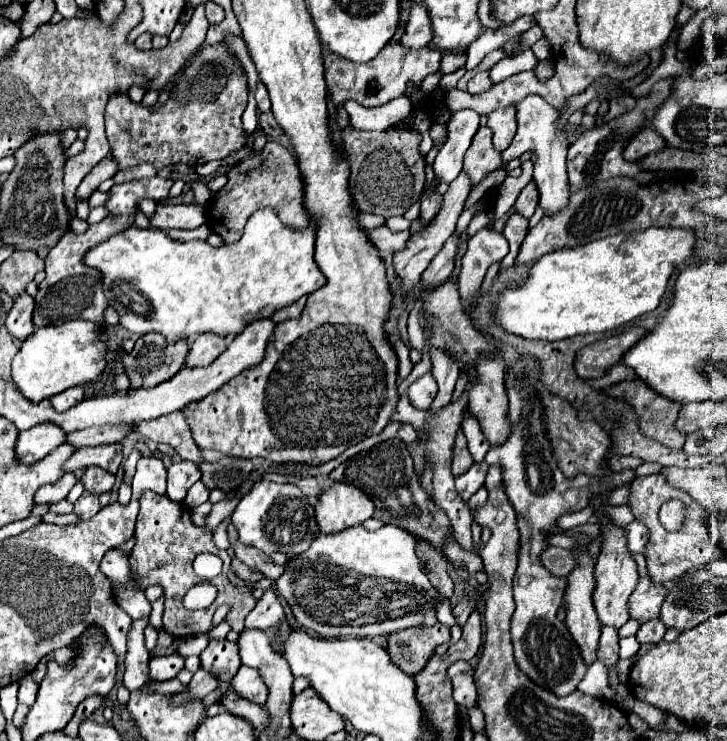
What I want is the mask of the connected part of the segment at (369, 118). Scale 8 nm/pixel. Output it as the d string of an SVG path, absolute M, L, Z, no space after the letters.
M401 95L399 99L391 99L391 103L385 103L383 107L363 107L355 101L349 101L345 105L345 111L349 113L351 125L355 129L367 129L367 131L383 131L387 127L397 125L409 113L413 111L411 97Z

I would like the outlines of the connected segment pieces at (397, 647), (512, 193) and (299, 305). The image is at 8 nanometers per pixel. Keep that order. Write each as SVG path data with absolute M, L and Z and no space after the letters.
M433 625L433 627L415 627L415 629L403 629L389 635L387 651L405 673L415 675L419 673L427 659L433 655L435 647L439 643L449 641L451 633L447 625Z
M523 161L521 163L521 169L523 169L523 175L521 177L511 177L507 175L507 179L503 181L503 185L499 187L499 193L497 193L497 199L495 199L495 207L493 207L493 219L489 221L487 227L493 227L495 219L503 217L515 203L517 195L521 193L521 189L531 181L531 175L533 175L533 161Z
M301 297L301 299L297 299L295 303L291 303L289 307L283 307L281 311L277 311L277 313L275 313L271 319L273 319L275 323L285 321L285 319L299 319L299 315L303 313L305 303L307 303L307 297Z

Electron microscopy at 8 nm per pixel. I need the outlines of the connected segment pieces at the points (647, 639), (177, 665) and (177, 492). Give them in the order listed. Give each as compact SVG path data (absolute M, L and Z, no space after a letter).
M649 619L645 621L639 631L637 631L637 641L643 645L643 643L659 643L665 635L667 627L659 621L659 619Z
M181 655L151 657L151 659L149 659L149 677L151 677L153 681L173 679L179 669L183 669L183 657L181 657Z
M177 461L169 467L167 475L167 497L171 501L183 501L187 495L187 489L201 479L199 465L193 461Z

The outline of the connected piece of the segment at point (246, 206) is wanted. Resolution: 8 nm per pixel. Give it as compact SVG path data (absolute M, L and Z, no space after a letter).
M267 141L261 151L249 153L249 157L237 165L233 165L227 173L227 183L221 187L213 199L207 203L207 225L213 233L221 237L223 243L239 241L243 235L243 227L247 219L263 207L271 207L277 211L279 219L291 229L305 229L309 227L311 219L307 211L303 211L303 185L299 179L299 169L295 155L279 145L277 141Z

